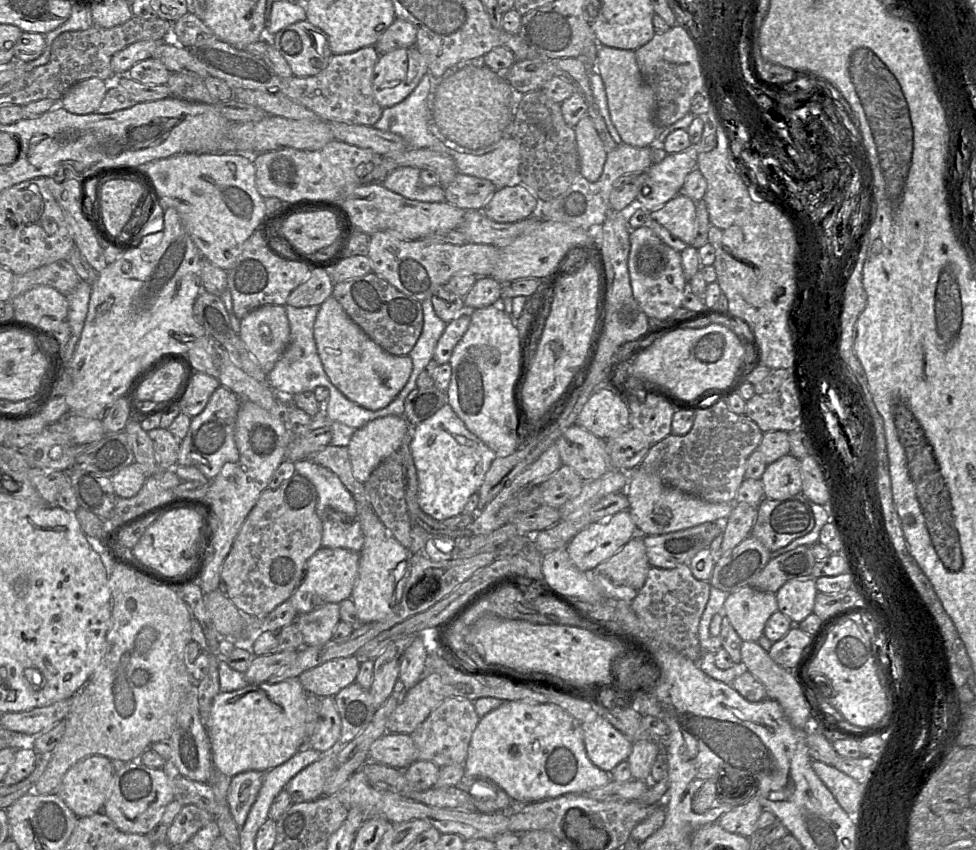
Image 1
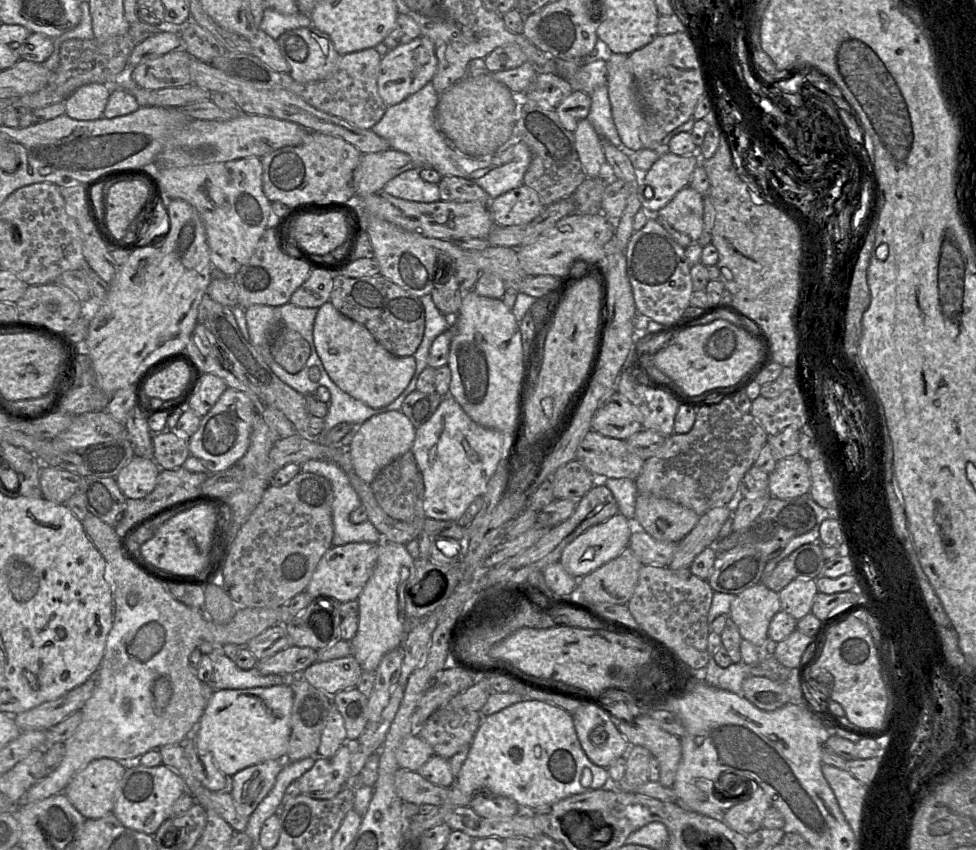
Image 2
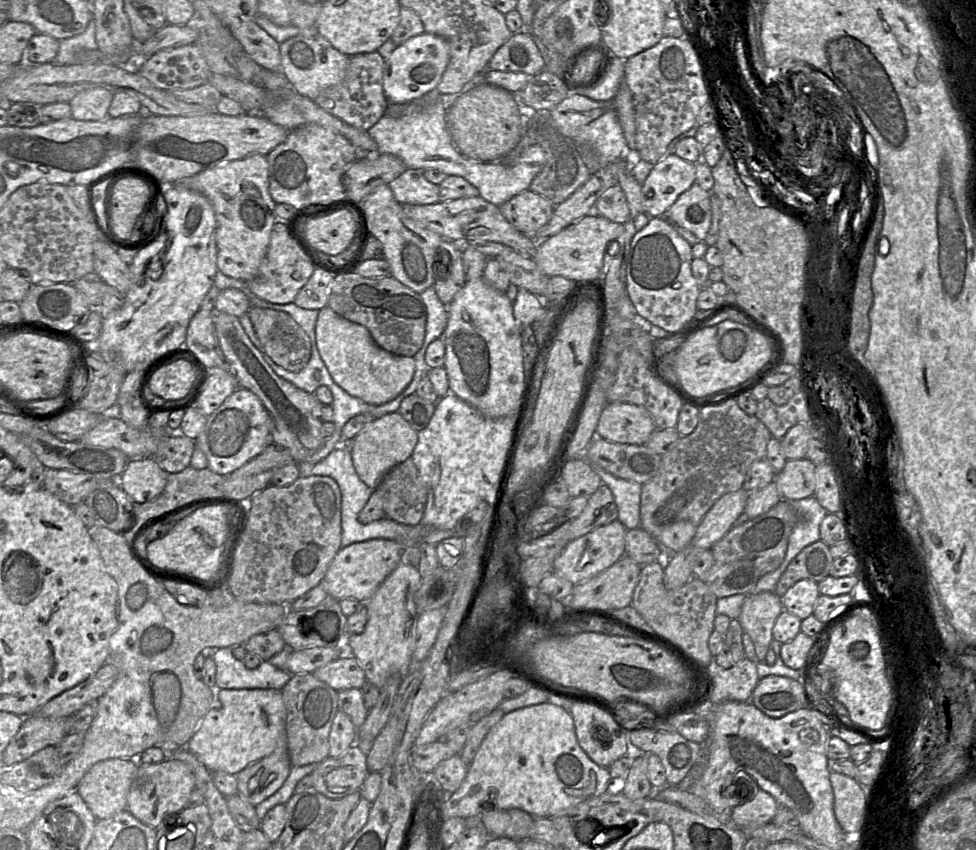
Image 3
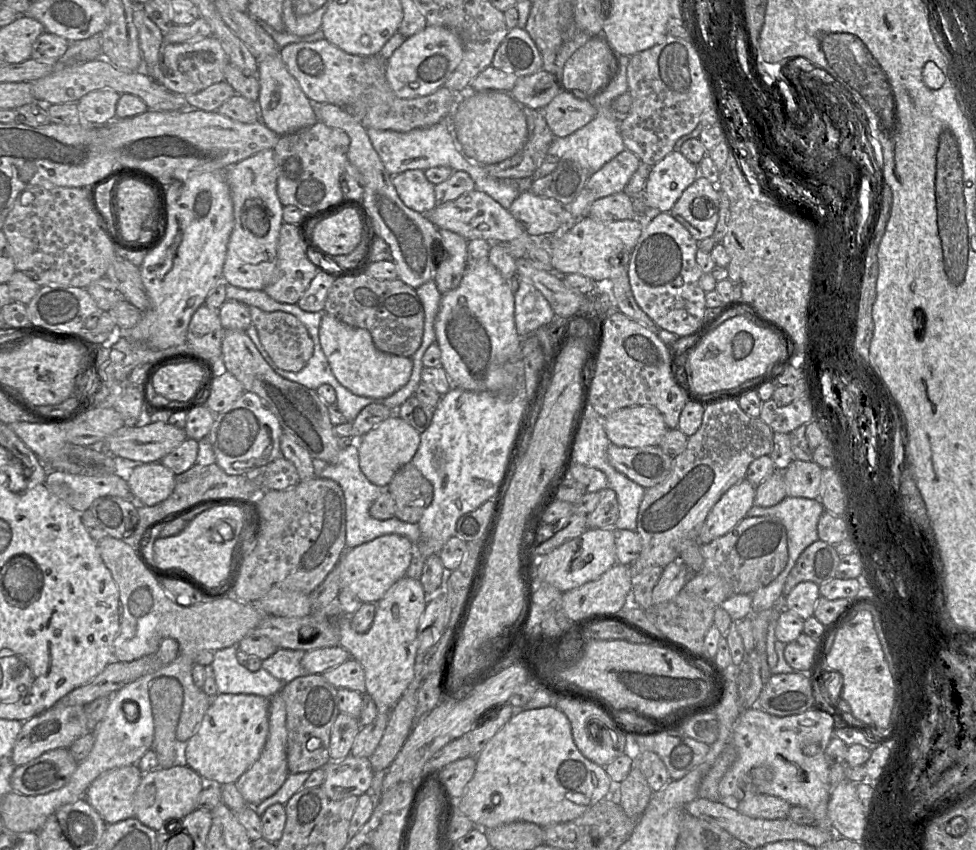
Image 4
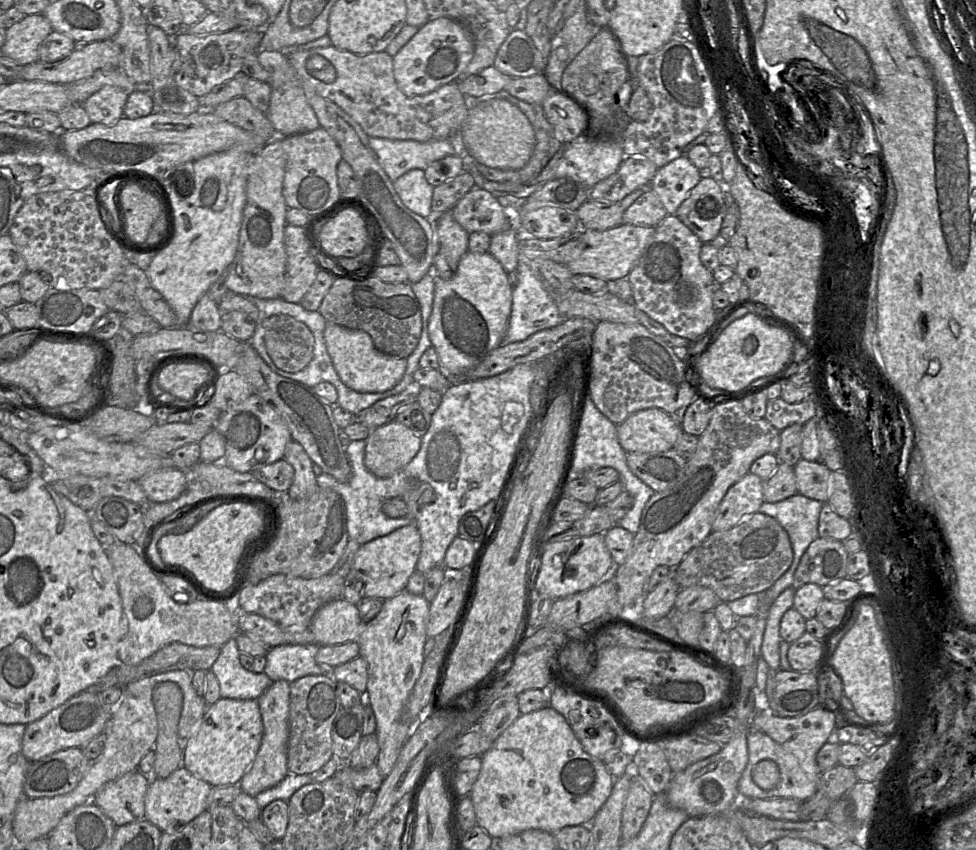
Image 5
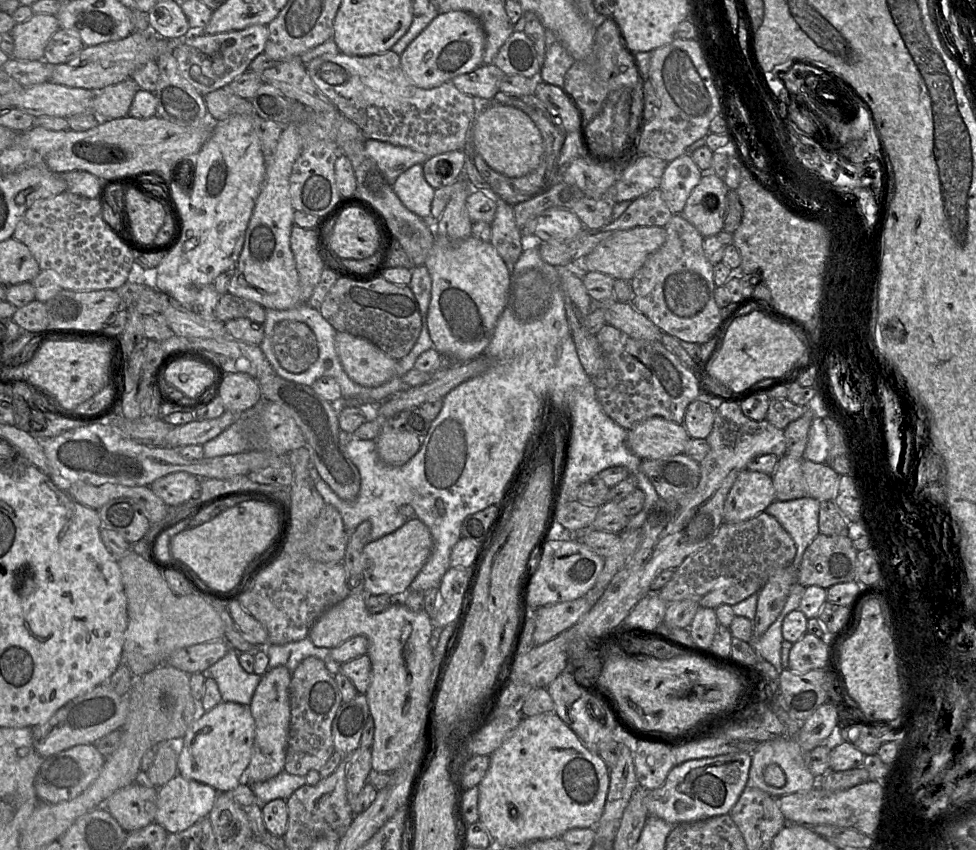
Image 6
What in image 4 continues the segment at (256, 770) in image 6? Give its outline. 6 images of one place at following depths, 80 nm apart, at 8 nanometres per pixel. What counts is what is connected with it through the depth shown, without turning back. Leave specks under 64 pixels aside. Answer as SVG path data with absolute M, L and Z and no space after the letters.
M280 694L269 698L269 732L265 746L257 761L235 782L247 805L255 807L274 795L289 774L287 764L286 706Z

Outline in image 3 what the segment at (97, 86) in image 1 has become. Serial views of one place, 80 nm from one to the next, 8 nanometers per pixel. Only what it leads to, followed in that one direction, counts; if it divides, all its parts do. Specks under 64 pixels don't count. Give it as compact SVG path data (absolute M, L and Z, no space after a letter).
M97 87L78 93L70 102L71 117L81 121L102 121L108 116L113 93Z

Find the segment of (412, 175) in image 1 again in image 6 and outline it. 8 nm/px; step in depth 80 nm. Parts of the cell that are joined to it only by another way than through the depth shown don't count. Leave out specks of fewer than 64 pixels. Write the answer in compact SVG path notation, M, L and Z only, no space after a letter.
M416 164L402 173L392 186L403 205L427 222L435 222L431 206L435 189L424 177L423 164Z

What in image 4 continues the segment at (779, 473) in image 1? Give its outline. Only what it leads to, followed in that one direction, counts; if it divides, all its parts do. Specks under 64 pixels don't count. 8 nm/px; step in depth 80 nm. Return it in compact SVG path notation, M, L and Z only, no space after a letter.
M793 460L782 473L788 497L820 498L822 468L815 462Z

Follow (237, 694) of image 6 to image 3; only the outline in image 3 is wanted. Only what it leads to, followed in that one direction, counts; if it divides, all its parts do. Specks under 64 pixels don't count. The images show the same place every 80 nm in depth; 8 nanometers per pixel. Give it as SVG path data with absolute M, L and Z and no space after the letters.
M207 647L202 650L204 657L212 657L216 666L215 690L281 690L291 675L274 667L268 661L261 661L255 669L248 669L237 660L232 648Z

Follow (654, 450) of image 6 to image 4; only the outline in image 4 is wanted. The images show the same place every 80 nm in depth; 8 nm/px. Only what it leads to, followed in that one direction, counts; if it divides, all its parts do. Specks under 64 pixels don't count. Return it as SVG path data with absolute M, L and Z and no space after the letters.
M634 405L603 417L612 444L640 448L658 446L668 427L661 412L652 405Z

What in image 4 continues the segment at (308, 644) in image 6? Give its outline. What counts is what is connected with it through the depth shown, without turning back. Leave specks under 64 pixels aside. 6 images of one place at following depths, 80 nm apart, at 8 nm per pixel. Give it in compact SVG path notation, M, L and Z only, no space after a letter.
M278 648L271 656L262 660L262 668L286 684L297 677L308 675L301 666L305 652L301 649Z

